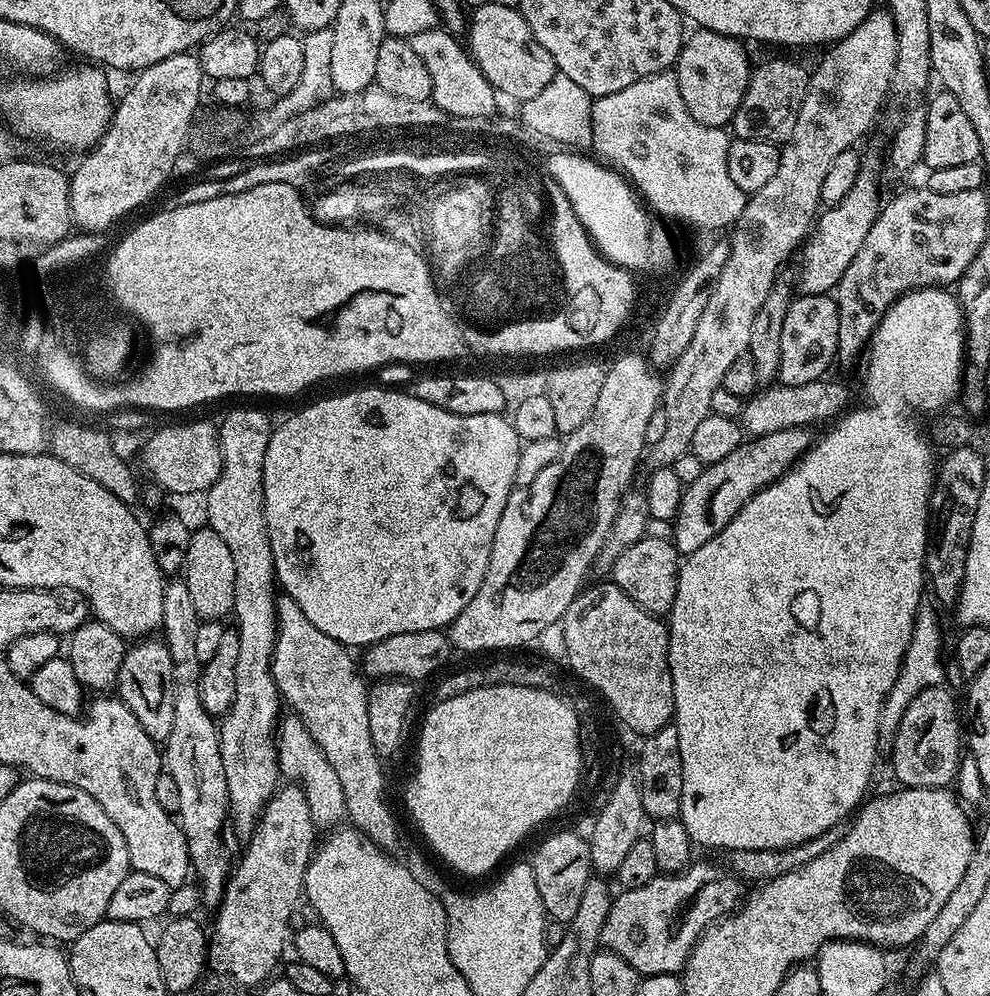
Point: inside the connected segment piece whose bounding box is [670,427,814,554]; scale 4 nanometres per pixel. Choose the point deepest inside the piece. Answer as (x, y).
(708, 504)

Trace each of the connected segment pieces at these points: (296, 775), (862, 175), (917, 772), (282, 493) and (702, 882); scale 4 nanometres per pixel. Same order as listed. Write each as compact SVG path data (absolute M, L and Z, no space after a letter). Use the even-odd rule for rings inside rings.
M294 714L285 715L278 725L276 757L281 777L299 784L306 794L306 800L310 802L310 818L317 829L335 829L346 816L346 794L342 792L342 782L338 780L338 774L334 772L334 766L330 766L326 754L322 754L303 722Z
M865 155L850 194L846 194L842 202L825 207L819 213L812 231L808 233L802 245L804 261L800 264L798 288L803 295L823 296L831 293L842 278L842 274L846 274L846 266L850 266L854 254L858 254L858 246L862 246L866 234L870 234L870 226L874 226L882 207L880 176L876 173L879 168L878 157Z
M937 686L917 694L906 714L902 714L896 736L890 741L892 772L905 788L948 788L958 774L962 755L960 712L955 698L947 690L947 687Z
M356 388L353 392L340 392L298 409L289 420L273 427L264 459L264 517L276 579L283 595L294 598L294 602L302 606L302 614L306 614L322 634L330 634L330 638L352 650L363 650L394 634L447 629L452 620L466 610L470 598L478 594L486 578L494 530L498 530L498 518L502 518L508 495L516 487L514 469L518 466L521 443L511 419L503 415L450 414L450 410L442 410L408 390L391 392L388 388Z
M689 863L683 872L658 874L646 882L646 886L625 888L613 899L610 914L606 914L606 926L602 926L601 945L626 958L641 977L679 973L702 933L725 914L731 913L741 903L745 892L742 881L721 865L719 868L716 864Z

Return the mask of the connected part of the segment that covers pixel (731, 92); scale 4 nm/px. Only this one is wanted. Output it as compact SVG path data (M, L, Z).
M700 28L693 36L691 33L680 47L674 65L678 90L682 90L682 102L686 102L686 110L690 110L690 114L694 114L702 126L724 128L731 125L750 75L750 63L743 47L745 45L737 37L712 32L709 28Z

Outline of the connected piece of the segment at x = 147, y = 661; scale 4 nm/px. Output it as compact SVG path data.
M144 638L125 651L120 673L116 679L115 691L123 702L138 718L142 730L151 740L163 742L168 739L170 729L174 727L174 674L170 662L170 650L163 639Z

